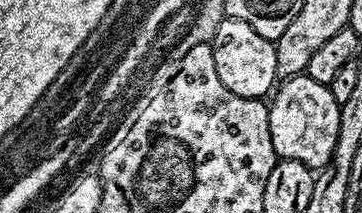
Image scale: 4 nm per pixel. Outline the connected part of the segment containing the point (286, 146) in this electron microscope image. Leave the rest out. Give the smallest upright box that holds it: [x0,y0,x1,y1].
[268,74,340,172]

